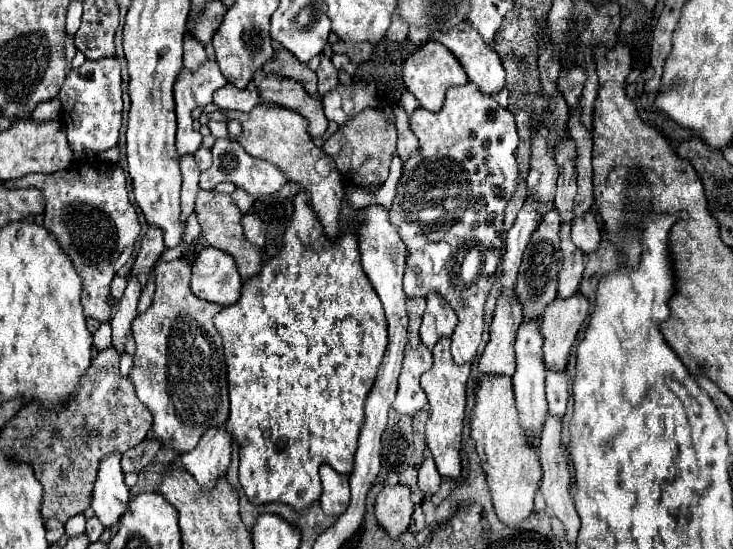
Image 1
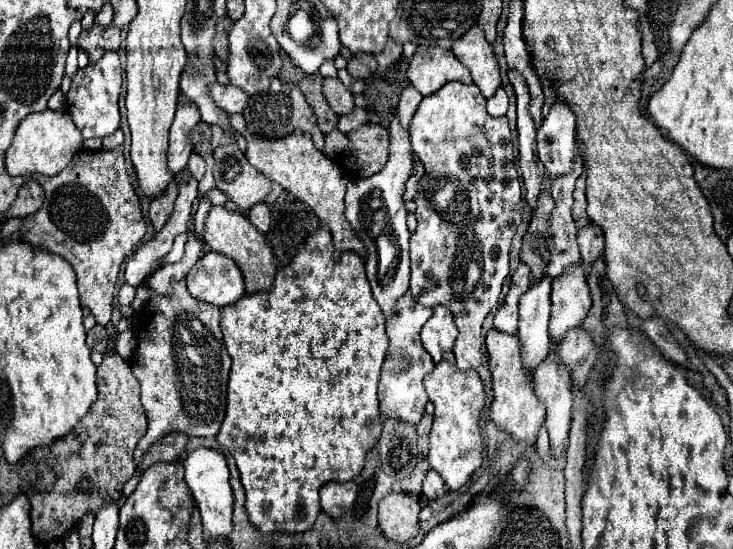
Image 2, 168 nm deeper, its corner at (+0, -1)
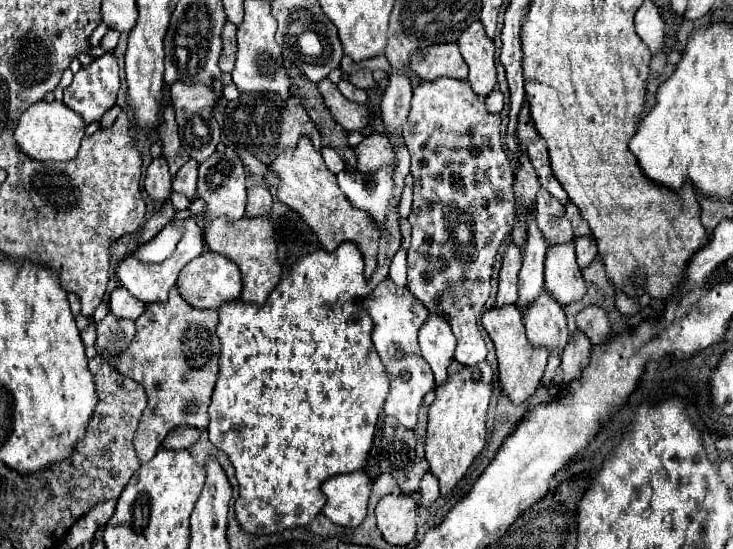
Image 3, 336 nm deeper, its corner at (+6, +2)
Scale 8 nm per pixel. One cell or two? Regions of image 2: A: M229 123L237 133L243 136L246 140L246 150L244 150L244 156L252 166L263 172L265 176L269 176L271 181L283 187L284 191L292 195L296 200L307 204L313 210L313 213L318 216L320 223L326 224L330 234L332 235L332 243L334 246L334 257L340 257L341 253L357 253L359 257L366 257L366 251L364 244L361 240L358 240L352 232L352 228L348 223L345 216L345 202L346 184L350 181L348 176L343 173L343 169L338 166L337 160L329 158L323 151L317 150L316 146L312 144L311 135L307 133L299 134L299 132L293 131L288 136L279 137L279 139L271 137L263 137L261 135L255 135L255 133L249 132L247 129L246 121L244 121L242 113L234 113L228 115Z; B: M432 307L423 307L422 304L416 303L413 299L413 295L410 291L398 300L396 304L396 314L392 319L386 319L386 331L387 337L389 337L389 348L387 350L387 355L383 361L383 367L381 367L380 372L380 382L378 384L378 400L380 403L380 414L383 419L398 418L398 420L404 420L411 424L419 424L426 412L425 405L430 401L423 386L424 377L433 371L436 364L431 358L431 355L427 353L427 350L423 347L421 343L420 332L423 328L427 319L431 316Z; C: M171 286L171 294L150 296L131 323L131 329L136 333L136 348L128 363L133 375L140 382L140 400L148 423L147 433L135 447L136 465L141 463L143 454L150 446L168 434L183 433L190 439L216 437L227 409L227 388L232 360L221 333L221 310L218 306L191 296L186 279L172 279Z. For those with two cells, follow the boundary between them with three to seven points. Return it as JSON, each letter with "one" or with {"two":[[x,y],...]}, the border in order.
{"A":"one","B":"one","C":"one"}

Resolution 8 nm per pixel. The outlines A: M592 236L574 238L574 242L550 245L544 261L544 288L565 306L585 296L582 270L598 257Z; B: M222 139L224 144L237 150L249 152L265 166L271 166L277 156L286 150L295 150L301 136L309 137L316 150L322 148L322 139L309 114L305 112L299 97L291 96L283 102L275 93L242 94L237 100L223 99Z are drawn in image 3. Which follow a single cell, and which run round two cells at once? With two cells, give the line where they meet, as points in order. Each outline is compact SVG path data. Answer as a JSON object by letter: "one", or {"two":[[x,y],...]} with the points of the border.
{"A":{"two":[[574,242],[575,259],[582,269]]},"B":"one"}

